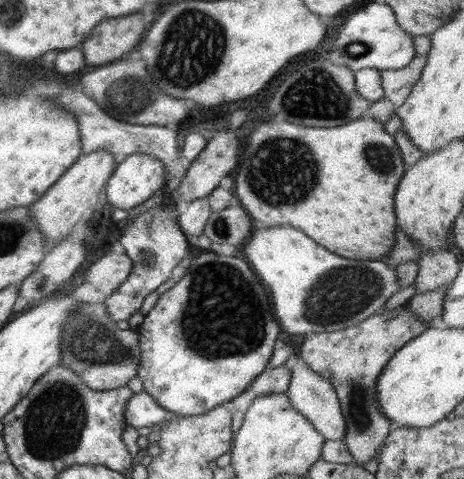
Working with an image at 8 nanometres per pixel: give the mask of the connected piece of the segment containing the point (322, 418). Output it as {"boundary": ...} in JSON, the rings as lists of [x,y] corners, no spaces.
{"boundary":[[[297,352],[292,353],[284,365],[289,368],[292,375],[290,376],[289,388],[285,393],[293,408],[302,416],[305,416],[324,438],[337,441],[343,440],[347,431],[346,423],[342,416],[337,392],[332,384],[321,378],[317,372],[314,372]]]}

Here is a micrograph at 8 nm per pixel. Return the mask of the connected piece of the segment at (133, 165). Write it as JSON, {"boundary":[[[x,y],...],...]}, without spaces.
{"boundary":[[[134,153],[118,161],[104,193],[112,206],[128,211],[142,205],[163,186],[164,166],[160,160],[152,154]]]}

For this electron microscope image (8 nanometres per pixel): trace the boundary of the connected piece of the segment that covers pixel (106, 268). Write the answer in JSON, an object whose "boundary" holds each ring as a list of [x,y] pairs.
{"boundary":[[[117,247],[89,266],[85,280],[106,298],[127,280],[131,270],[132,259]]]}

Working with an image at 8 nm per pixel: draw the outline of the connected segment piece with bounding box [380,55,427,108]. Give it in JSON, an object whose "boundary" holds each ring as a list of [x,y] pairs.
{"boundary":[[[427,55],[416,56],[404,68],[380,71],[384,99],[392,102],[396,108],[400,108],[420,78],[426,61]]]}

